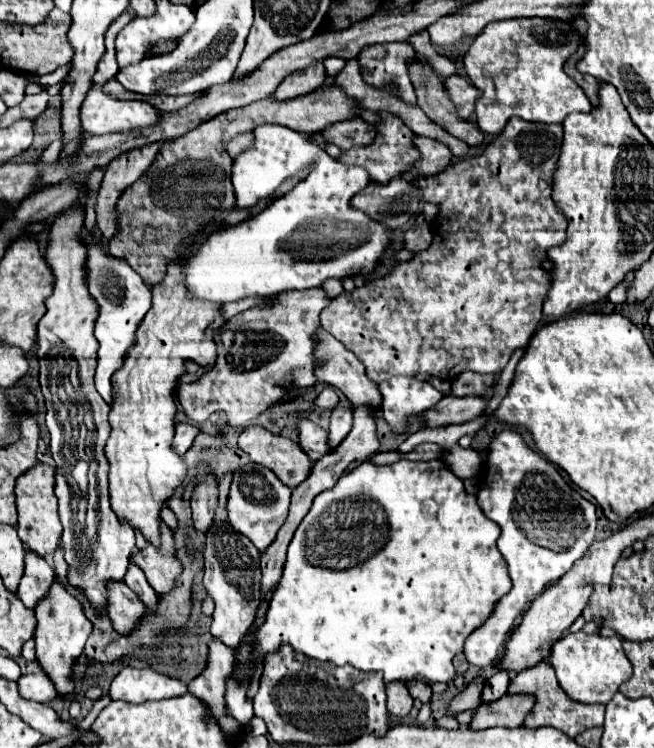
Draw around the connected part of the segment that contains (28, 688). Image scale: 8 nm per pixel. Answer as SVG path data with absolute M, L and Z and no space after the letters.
M45 673L23 675L19 679L19 693L25 699L31 699L31 701L37 701L37 703L51 703L57 697L57 689Z

